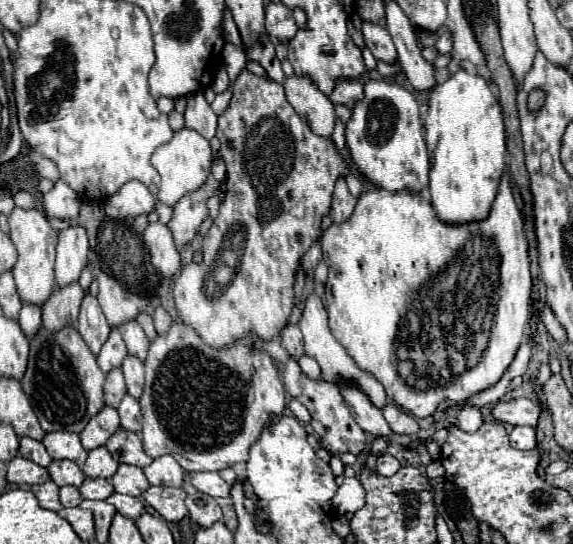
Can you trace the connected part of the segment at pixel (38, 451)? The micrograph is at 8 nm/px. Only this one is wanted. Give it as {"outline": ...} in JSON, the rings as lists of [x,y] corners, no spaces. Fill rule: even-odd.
{"outline":[[[23,436],[23,438],[21,438],[19,454],[21,454],[23,458],[27,458],[27,460],[31,460],[31,462],[39,464],[39,466],[43,466],[43,468],[47,468],[47,466],[51,464],[51,456],[47,454],[45,446],[43,446],[41,442],[33,440],[33,438],[27,438],[27,436]]]}

